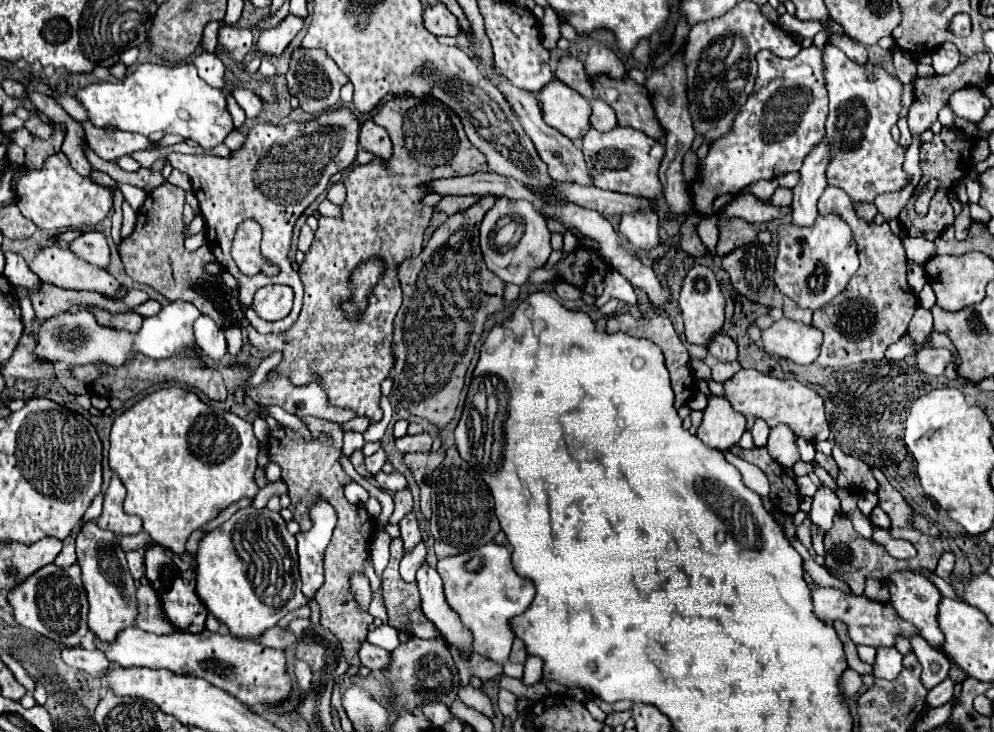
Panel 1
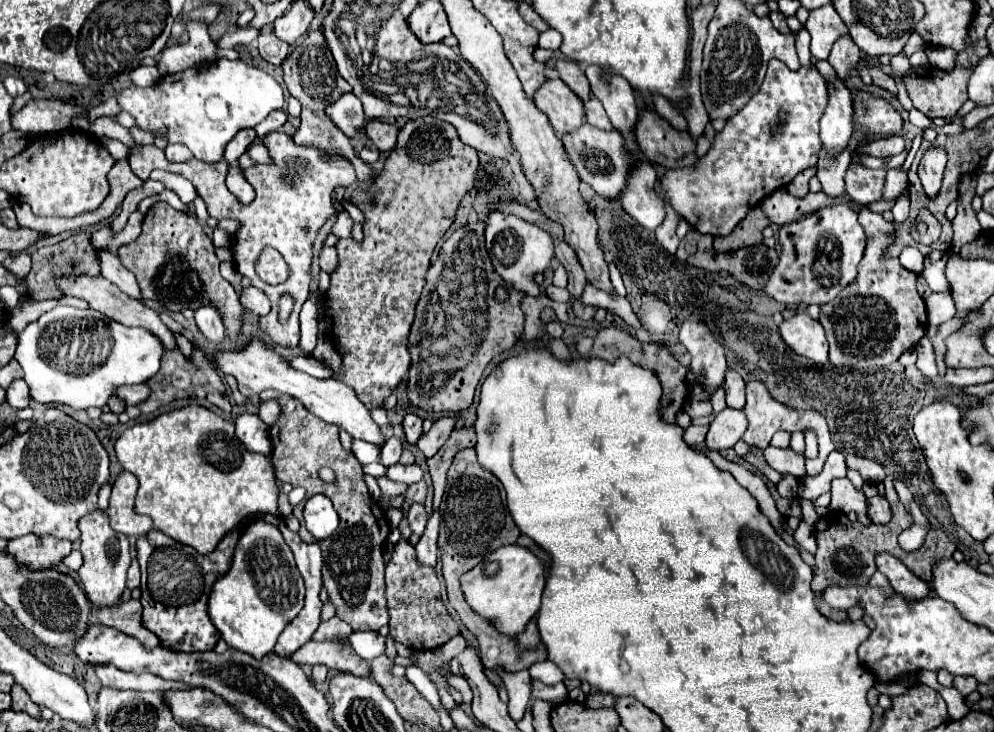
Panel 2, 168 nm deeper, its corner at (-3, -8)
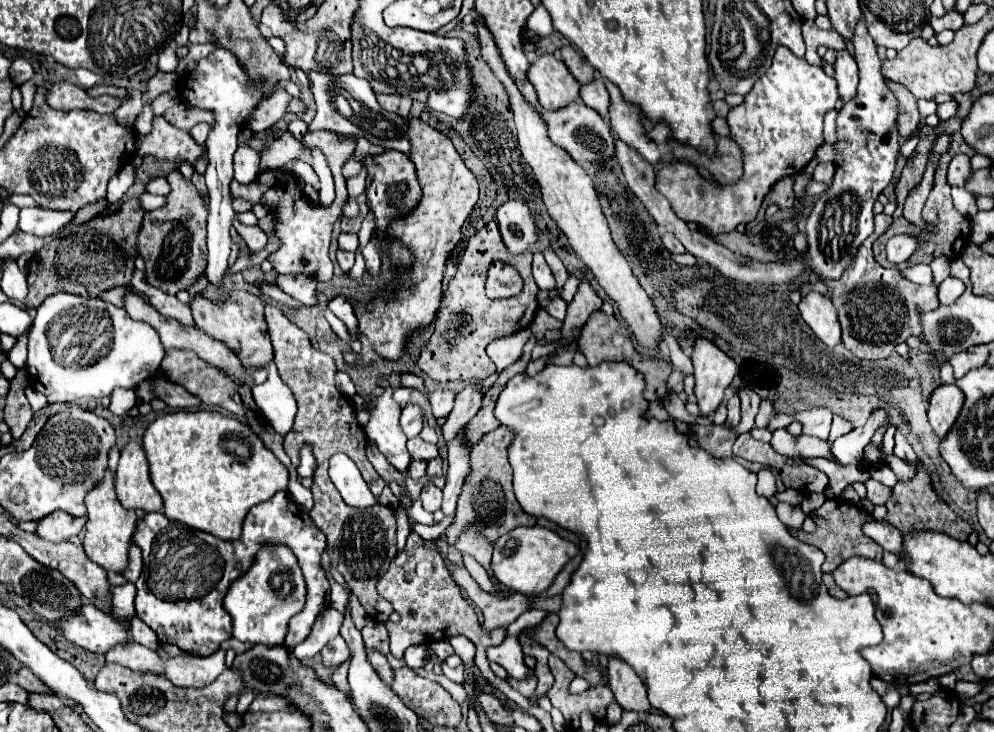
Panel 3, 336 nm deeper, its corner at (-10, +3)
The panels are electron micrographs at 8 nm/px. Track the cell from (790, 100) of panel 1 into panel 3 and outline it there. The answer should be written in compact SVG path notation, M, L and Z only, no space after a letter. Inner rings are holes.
M781 46L771 68L755 82L743 104L731 108L727 116L731 140L741 148L743 176L735 184L719 184L701 176L691 164L671 162L657 172L655 188L685 222L695 222L713 236L731 232L735 226L755 220L767 192L781 178L799 174L813 160L815 150L823 144L823 116L835 104L835 80Z

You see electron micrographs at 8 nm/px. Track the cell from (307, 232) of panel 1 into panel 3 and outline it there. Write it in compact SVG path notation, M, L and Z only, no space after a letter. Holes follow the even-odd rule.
M337 250L337 262L341 266L343 272L349 272L353 268L353 262L355 262L355 252L347 252L347 250Z

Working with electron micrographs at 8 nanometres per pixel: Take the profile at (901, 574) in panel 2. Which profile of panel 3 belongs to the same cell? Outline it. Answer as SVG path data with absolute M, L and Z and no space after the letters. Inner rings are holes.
M867 522L863 526L863 532L873 538L885 552L893 552L895 556L901 558L903 554L903 536L899 530L895 530L891 524L881 524L881 522Z

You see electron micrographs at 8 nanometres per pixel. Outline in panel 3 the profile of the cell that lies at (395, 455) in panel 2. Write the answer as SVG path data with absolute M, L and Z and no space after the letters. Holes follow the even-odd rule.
M407 404L401 414L401 428L407 438L415 438L423 428L423 412L415 404Z

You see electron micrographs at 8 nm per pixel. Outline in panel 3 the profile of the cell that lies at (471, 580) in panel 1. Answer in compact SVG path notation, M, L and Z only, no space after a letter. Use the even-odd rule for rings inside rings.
M519 526L495 542L491 570L497 582L511 588L513 592L525 596L539 596L551 586L559 570L575 554L577 554L575 544L559 538L555 532L541 526Z

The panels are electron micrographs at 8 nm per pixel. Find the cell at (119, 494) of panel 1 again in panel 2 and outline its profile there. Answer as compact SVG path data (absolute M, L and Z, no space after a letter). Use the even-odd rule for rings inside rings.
M120 471L118 479L112 485L108 515L112 529L128 537L140 537L152 529L152 519L148 519L146 515L136 515L134 511L136 491L138 479L130 471Z

